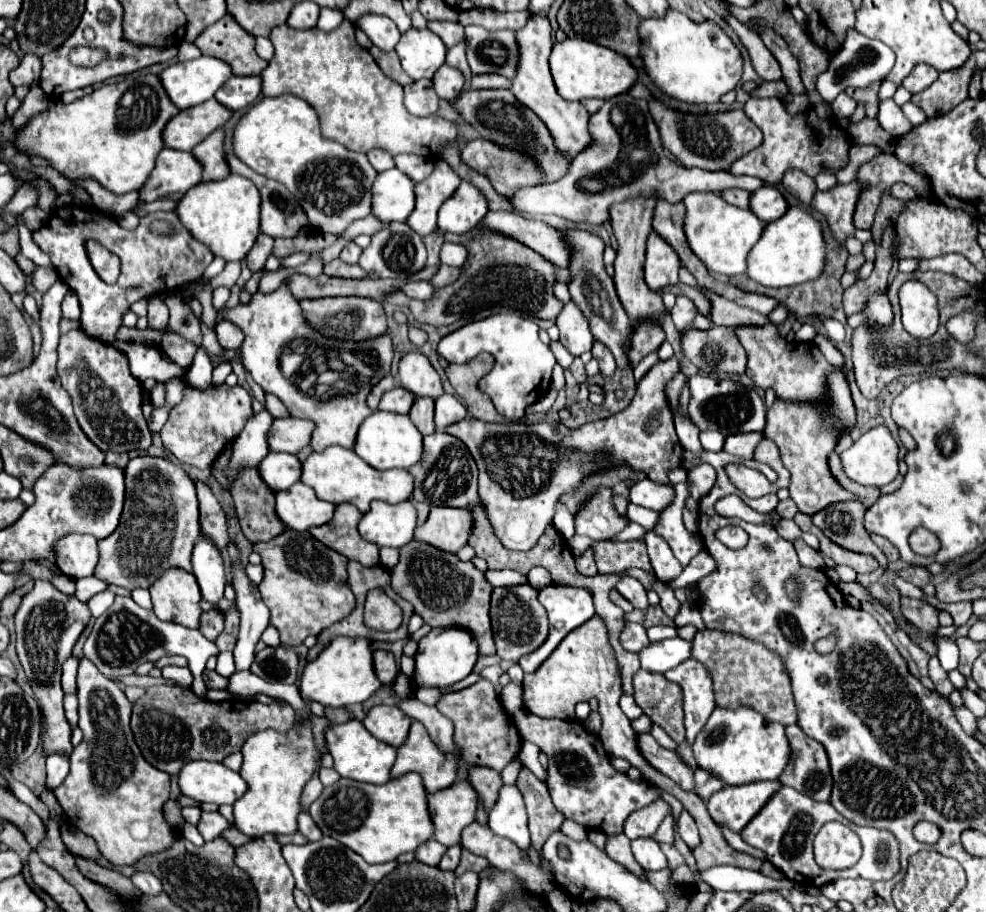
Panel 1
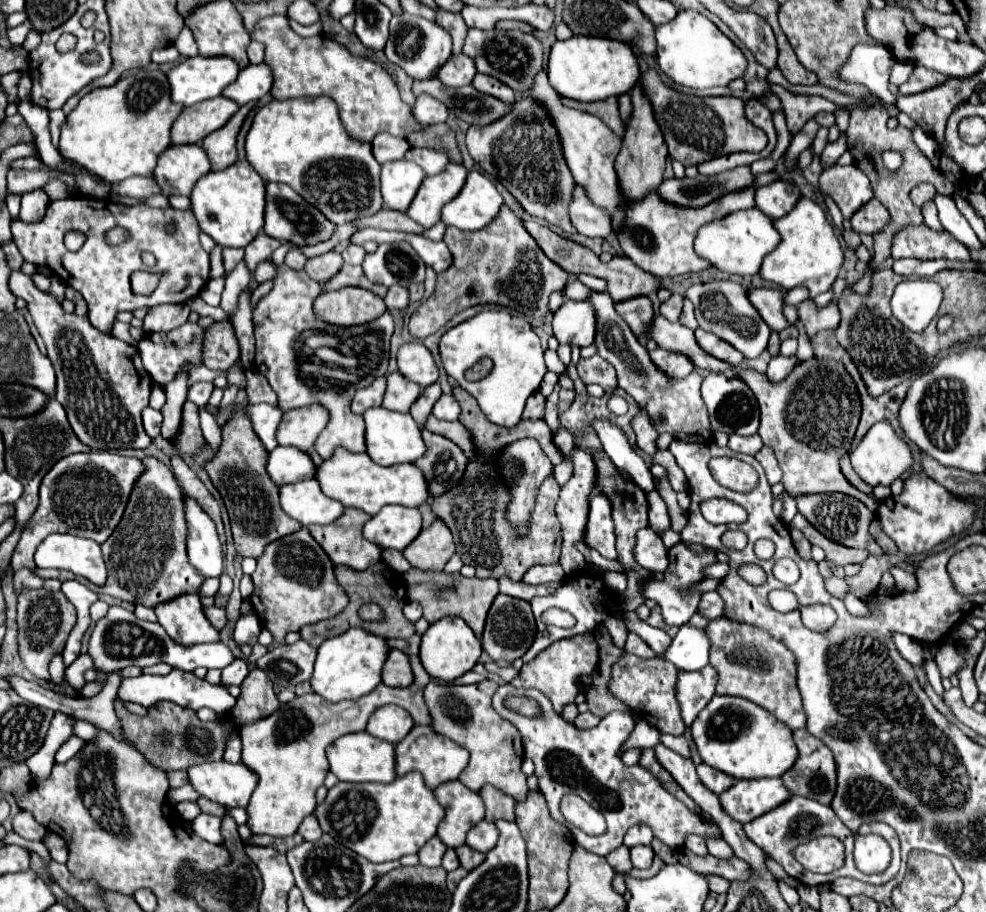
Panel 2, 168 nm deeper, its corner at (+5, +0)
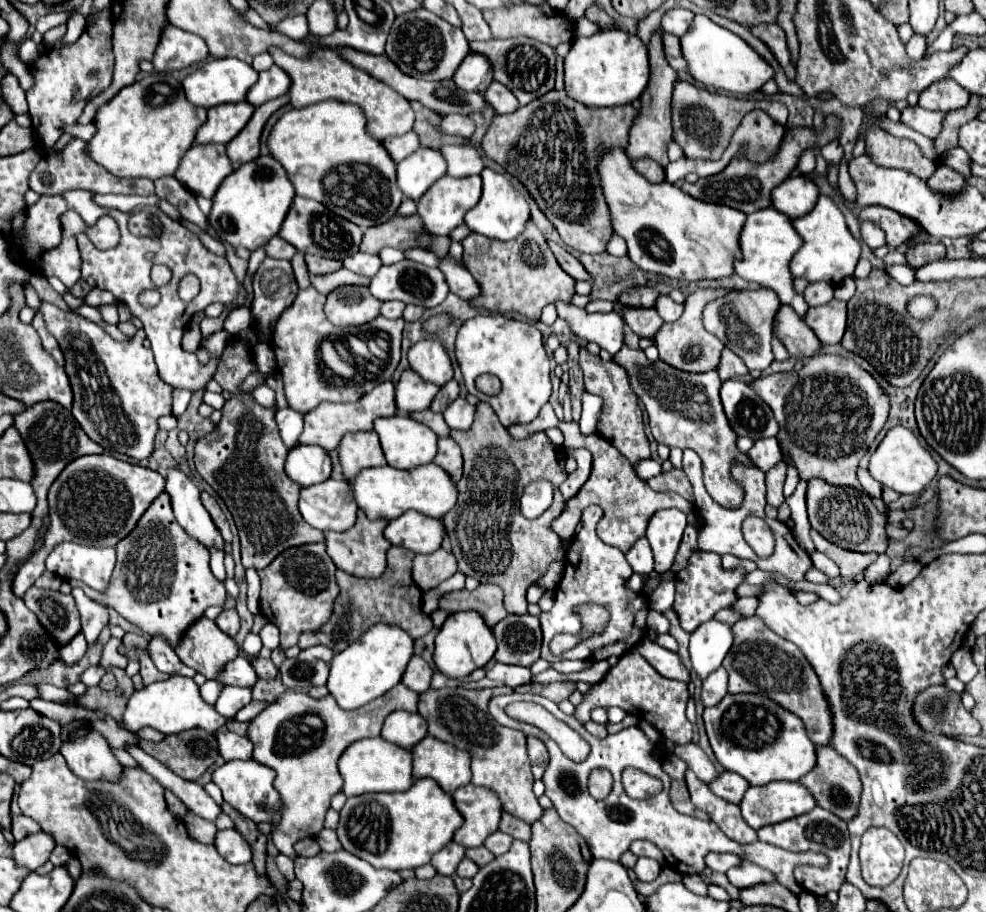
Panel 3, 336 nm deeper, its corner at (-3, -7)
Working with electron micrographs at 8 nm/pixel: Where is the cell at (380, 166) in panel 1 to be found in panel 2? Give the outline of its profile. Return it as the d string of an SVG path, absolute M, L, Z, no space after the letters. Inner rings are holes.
M380 133L372 141L372 155L374 155L374 159L380 165L402 159L406 149L410 149L408 141L406 139L398 139L398 137L390 135L390 133Z

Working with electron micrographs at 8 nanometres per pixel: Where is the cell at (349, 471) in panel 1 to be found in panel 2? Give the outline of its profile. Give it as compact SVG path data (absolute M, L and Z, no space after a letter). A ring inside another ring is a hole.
M336 447L332 457L316 469L316 481L320 483L322 493L328 497L340 501L344 507L362 509L368 515L378 513L384 505L418 507L428 499L426 483L422 481L422 473L418 473L416 465L400 463L392 467L380 467L366 453L350 453L342 447Z

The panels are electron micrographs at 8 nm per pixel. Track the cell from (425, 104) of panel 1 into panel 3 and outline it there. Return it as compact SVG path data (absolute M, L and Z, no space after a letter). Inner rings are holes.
M448 114L442 120L442 132L446 134L454 134L454 136L462 136L462 138L470 138L476 130L476 124L470 116L462 116L462 114Z

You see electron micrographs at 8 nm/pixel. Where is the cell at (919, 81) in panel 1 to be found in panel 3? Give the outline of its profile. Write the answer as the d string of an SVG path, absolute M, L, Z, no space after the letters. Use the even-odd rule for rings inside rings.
M944 78L940 82L930 84L926 90L922 90L918 104L926 110L950 112L956 108L964 108L968 104L968 98L970 98L970 92L966 92L952 78Z

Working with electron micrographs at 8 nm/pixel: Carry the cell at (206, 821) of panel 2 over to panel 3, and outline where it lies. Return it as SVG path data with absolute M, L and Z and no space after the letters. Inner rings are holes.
M220 830L216 834L216 848L230 864L246 864L252 860L250 844L236 830Z

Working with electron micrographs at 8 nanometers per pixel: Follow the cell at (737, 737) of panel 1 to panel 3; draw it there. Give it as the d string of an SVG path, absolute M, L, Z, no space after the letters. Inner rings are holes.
M726 694L716 706L704 710L704 724L716 760L724 770L744 776L752 786L762 786L772 780L800 780L816 766L816 744L806 736L802 720L766 696Z

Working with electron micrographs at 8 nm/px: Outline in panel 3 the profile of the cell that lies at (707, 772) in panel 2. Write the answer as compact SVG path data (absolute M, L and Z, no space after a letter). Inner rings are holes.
M722 772L718 776L718 780L714 780L714 784L710 784L710 790L716 796L720 796L732 804L740 804L742 796L748 788L750 788L750 782L734 772Z

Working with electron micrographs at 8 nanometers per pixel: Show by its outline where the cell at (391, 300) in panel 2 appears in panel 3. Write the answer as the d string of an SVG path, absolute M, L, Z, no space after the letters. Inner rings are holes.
M384 302L380 308L380 314L384 318L400 318L404 312L404 306L406 304L402 304L402 302Z

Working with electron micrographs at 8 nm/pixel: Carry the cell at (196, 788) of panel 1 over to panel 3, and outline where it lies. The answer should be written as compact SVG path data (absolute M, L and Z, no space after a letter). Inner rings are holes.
M230 760L224 766L216 768L212 774L212 782L222 790L222 796L228 804L232 804L240 814L254 820L256 824L268 822L272 826L278 824L282 814L282 800L274 788L276 772L268 766L262 766L256 760Z

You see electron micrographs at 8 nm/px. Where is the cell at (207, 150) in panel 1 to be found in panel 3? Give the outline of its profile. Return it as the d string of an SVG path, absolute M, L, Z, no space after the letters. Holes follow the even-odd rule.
M280 96L280 98L264 102L262 106L256 108L254 116L250 118L250 124L246 124L246 128L234 140L230 140L230 144L226 146L228 156L230 156L232 164L234 164L234 168L240 168L242 164L254 160L260 154L260 136L262 136L262 130L264 130L268 118L280 106L284 106L288 102L290 102L288 96Z

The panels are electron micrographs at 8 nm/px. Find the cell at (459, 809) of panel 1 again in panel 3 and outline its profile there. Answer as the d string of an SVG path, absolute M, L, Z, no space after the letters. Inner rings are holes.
M466 784L458 788L454 794L454 804L464 816L462 828L454 834L454 842L476 848L482 846L484 840L498 830L502 818L502 802L496 792L484 786Z

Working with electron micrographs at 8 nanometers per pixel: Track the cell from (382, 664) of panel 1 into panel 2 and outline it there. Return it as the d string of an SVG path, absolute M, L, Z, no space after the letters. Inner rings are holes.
M392 649L382 667L382 683L388 687L408 687L412 685L412 681L414 681L414 675L408 663L408 657L402 651Z

